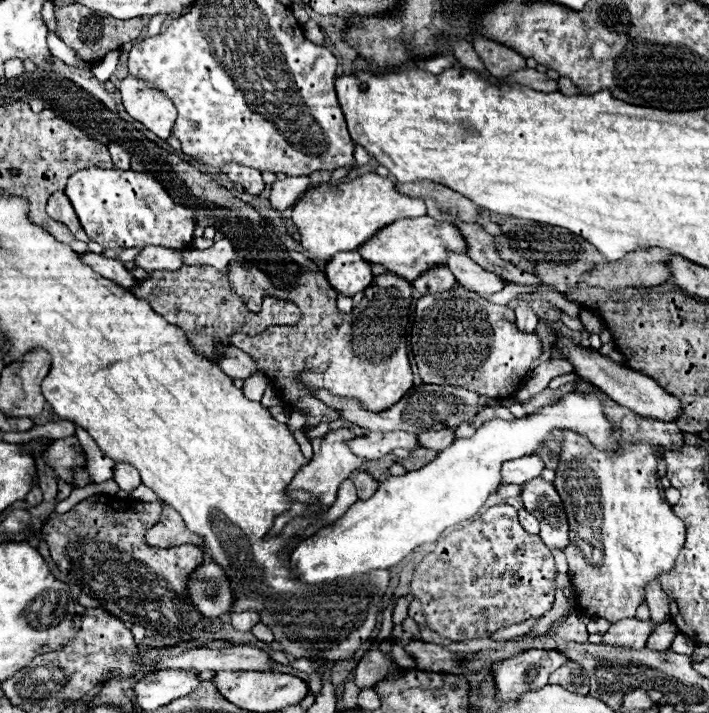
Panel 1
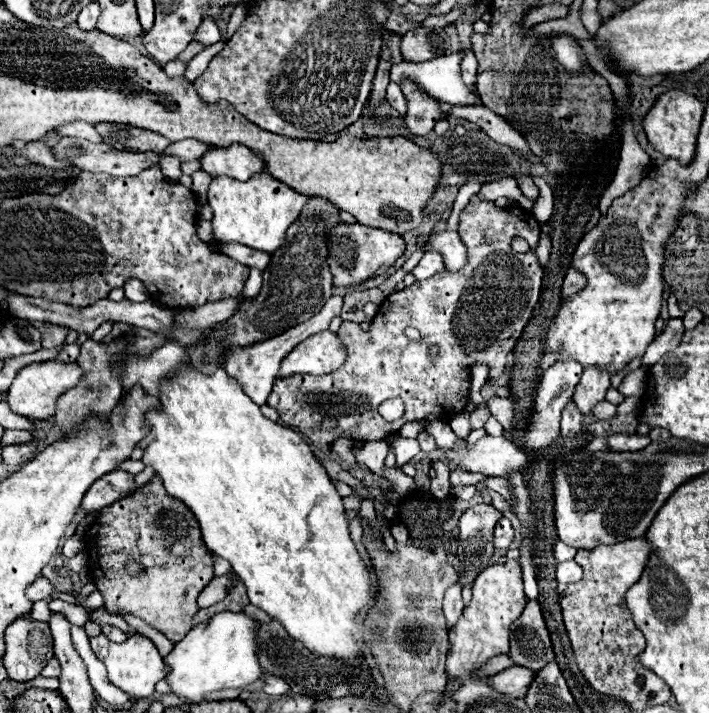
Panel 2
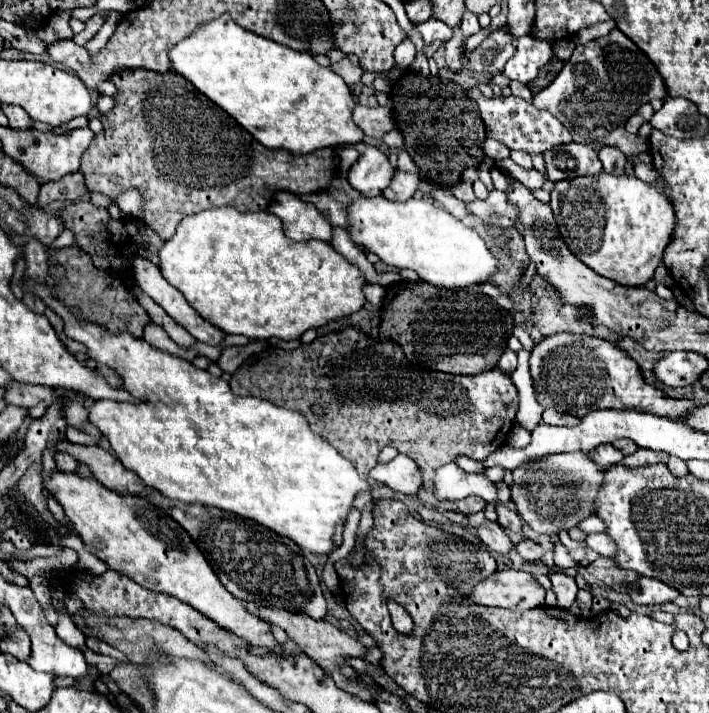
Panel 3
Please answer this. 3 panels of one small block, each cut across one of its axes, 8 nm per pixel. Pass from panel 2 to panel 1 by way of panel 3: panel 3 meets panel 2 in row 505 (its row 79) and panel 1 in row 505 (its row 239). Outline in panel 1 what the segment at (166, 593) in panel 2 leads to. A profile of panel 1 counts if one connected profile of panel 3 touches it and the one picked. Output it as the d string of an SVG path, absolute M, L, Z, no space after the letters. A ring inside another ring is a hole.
M162 502L162 516L160 522L156 526L152 526L146 536L144 542L148 546L156 546L156 548L172 548L172 546L182 546L182 544L194 544L198 546L204 554L208 552L204 548L204 540L202 536L190 532L184 524L184 520L180 518L180 514L170 508L166 502Z

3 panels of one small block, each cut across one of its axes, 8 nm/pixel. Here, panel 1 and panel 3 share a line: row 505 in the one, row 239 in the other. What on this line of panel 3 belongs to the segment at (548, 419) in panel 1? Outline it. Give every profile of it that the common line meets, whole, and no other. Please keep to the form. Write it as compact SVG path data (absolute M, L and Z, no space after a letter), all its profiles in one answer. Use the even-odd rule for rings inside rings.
M384 196L378 198L360 198L348 208L350 236L362 248L380 256L382 262L394 268L410 268L424 282L440 288L468 288L488 282L498 272L498 260L488 250L482 236L464 226L458 218L446 212L442 206L436 206L432 198L410 198L408 202L390 202Z

